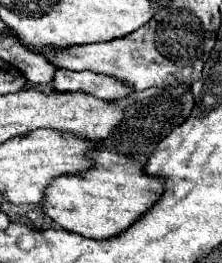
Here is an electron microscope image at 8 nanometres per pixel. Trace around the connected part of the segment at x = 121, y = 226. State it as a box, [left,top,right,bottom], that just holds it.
[42,151,166,239]

